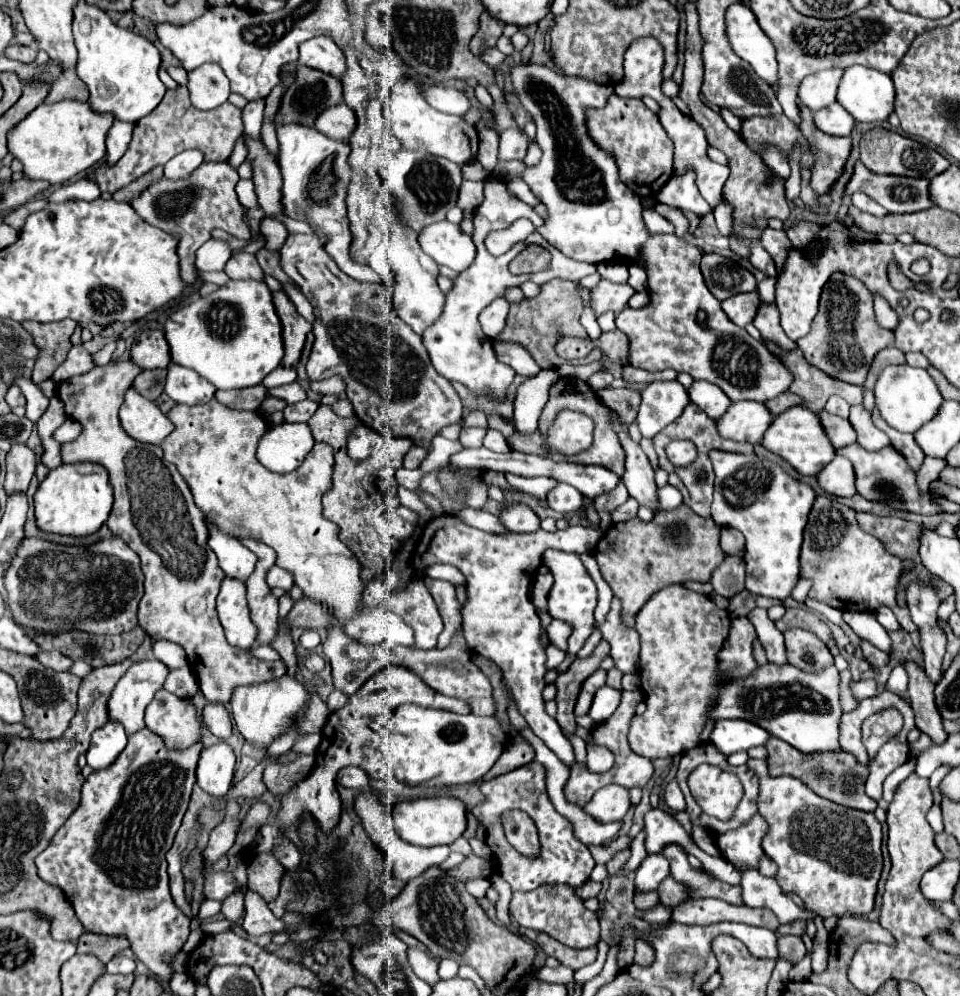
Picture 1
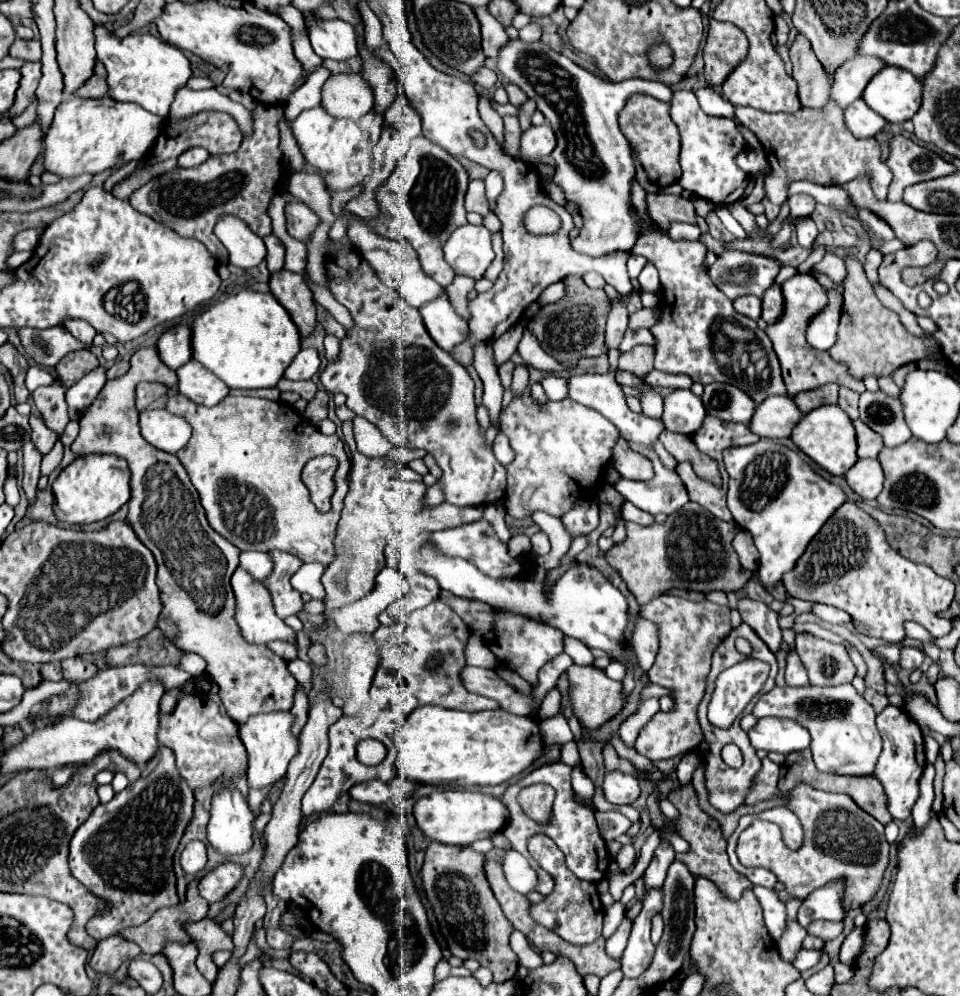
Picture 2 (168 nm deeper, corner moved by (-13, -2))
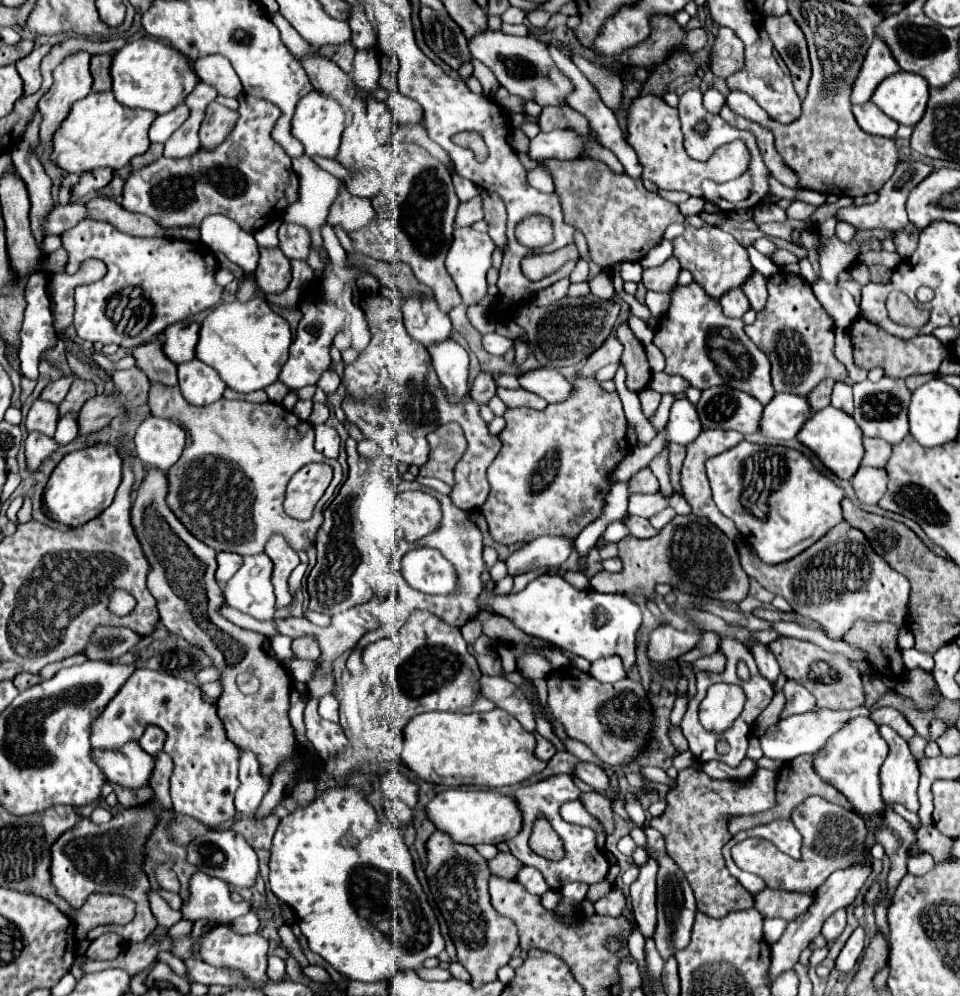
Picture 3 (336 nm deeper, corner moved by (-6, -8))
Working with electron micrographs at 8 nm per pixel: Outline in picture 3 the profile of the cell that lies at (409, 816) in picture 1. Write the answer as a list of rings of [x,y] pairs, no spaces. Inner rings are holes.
[[[445,790],[427,804],[427,818],[437,830],[451,834],[457,844],[497,844],[513,838],[521,830],[521,812],[511,796],[491,790]]]

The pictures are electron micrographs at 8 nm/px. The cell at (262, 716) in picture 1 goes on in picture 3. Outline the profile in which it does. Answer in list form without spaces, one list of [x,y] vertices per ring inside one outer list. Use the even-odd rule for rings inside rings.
[[[241,750],[239,782],[241,786],[235,792],[235,808],[241,814],[253,814],[259,808],[263,796],[267,794],[271,782],[261,774],[257,756],[251,750]]]

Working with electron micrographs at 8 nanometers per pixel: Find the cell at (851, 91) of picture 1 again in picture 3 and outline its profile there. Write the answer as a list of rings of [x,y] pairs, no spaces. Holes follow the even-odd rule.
[[[895,72],[875,88],[871,102],[897,124],[915,126],[925,112],[927,98],[929,84],[925,78],[909,72]]]

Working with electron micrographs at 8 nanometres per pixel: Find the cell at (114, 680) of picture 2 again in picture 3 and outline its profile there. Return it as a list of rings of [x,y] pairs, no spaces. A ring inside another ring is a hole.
[[[137,668],[109,706],[105,706],[101,718],[93,722],[91,746],[119,750],[127,740],[141,738],[141,728],[149,724],[157,724],[167,734],[165,752],[173,758],[171,800],[175,812],[187,814],[205,826],[219,826],[231,820],[235,816],[233,796],[239,786],[239,748],[225,736],[215,704],[205,702],[193,682],[167,674],[167,670]]]

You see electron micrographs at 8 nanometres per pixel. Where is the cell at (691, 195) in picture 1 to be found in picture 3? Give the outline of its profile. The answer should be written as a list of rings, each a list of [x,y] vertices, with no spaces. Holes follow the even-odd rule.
[[[752,245],[747,247],[747,253],[752,266],[766,278],[781,271],[779,267],[771,262],[770,258],[762,255]]]

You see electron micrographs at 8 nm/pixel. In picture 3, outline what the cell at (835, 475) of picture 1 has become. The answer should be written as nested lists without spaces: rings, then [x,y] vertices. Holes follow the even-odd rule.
[[[861,466],[851,480],[851,486],[863,504],[877,504],[887,490],[887,472],[883,468]]]

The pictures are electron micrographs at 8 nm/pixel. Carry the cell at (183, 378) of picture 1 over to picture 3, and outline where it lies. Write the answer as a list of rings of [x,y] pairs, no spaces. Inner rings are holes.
[[[197,358],[179,364],[177,376],[183,398],[193,406],[209,406],[223,396],[223,380],[217,376],[215,370],[211,370]]]

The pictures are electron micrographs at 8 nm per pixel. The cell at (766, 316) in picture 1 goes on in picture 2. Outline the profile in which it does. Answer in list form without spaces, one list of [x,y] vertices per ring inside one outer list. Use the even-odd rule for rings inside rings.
[[[772,284],[762,294],[762,318],[766,320],[766,324],[772,324],[774,320],[778,320],[782,308],[784,308],[782,304],[784,304],[784,298],[782,298],[780,286],[778,284]]]

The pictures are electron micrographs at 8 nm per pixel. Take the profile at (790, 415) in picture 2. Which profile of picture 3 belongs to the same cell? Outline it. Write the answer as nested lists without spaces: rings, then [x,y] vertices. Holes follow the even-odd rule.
[[[775,394],[775,398],[763,408],[761,434],[765,438],[791,440],[797,436],[809,416],[811,410],[805,398],[793,394]]]

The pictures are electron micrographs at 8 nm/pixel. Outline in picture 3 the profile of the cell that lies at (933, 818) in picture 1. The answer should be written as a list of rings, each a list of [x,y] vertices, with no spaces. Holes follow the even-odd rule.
[[[923,852],[917,856],[909,856],[907,860],[907,871],[915,876],[927,873],[935,865],[932,855]]]

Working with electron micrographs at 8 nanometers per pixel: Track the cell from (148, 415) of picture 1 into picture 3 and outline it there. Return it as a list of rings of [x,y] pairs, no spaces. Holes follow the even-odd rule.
[[[149,416],[137,428],[135,446],[143,464],[169,470],[183,452],[185,430],[171,420]]]

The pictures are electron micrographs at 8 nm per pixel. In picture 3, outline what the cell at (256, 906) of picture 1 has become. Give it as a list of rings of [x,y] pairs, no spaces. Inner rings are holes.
[[[269,954],[269,966],[267,966],[269,978],[285,978],[285,962],[279,956]]]

